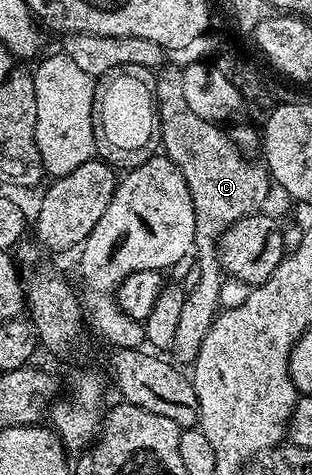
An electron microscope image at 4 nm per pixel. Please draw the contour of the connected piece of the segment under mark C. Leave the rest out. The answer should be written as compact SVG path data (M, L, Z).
M165 67L159 71L156 79L156 104L159 110L160 139L163 155L178 166L182 178L186 178L186 186L190 190L190 198L194 202L194 226L192 227L192 239L194 248L194 266L200 271L198 286L194 290L186 293L182 302L182 314L179 315L178 326L175 327L173 344L170 349L170 356L177 365L188 366L196 359L198 350L202 350L202 338L210 334L210 326L216 320L221 311L220 291L224 288L226 273L220 264L220 253L217 252L217 245L228 228L234 226L236 222L244 216L255 213L263 209L264 199L268 196L268 184L270 188L270 177L268 169L256 164L252 160L244 161L241 149L225 130L220 129L213 121L199 118L195 115L189 105L182 89L183 71L178 67Z

